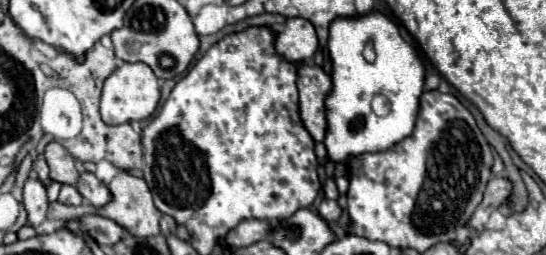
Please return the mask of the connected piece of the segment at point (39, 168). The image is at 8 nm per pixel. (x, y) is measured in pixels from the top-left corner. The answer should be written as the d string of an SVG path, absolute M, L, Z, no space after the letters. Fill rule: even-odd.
M42 154L34 160L32 168L34 168L34 174L36 174L42 182L48 182L48 180L50 180L50 176L48 176L48 164L46 164L46 160L44 160Z

